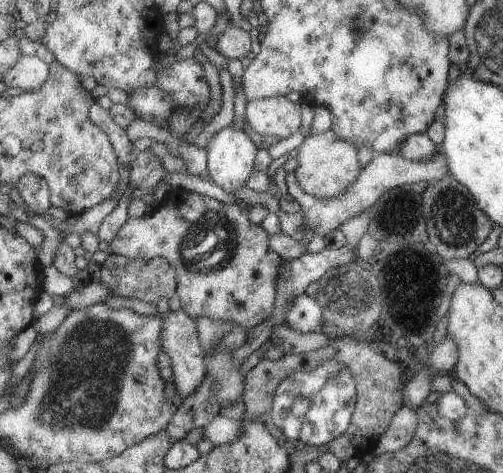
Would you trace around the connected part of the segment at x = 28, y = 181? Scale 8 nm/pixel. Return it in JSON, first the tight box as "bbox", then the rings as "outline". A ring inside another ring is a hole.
{"bbox":[16,172,51,218],"outline":[[[28,172],[24,174],[16,185],[20,196],[27,205],[34,211],[35,215],[43,215],[47,218],[48,207],[51,203],[51,187],[45,177]]]}

